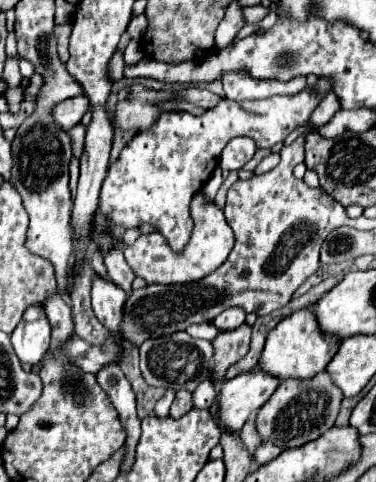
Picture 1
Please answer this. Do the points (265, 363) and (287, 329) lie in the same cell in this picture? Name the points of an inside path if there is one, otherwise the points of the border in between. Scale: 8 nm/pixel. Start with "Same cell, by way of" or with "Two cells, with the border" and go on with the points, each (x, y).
Same cell, by way of (286, 350)

